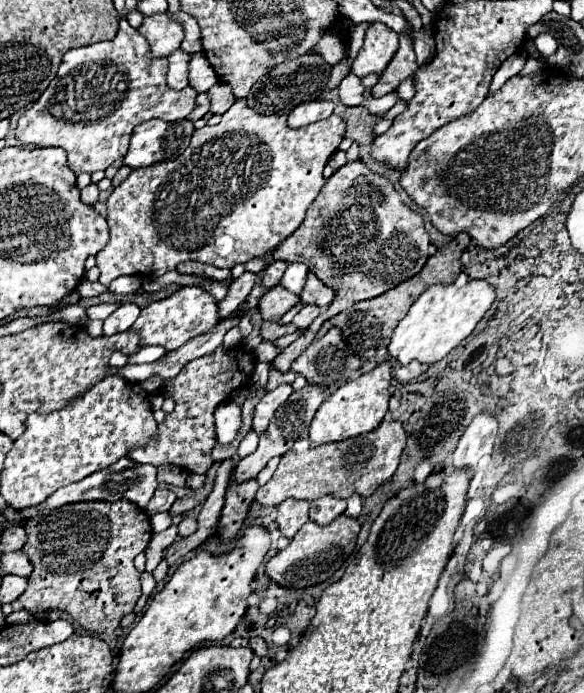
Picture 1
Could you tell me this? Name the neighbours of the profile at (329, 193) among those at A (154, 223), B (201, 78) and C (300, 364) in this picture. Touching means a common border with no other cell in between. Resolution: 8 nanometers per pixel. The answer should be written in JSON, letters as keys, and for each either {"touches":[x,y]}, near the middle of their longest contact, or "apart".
{"A":{"touches":[305,214]},"B":"apart","C":{"touches":[300,353]}}

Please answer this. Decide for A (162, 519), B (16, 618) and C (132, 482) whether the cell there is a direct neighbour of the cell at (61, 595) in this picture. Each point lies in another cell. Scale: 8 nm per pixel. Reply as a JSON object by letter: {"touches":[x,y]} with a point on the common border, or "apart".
{"A":{"touches":[149,524]},"B":{"touches":[28,611]},"C":{"touches":[88,500]}}

